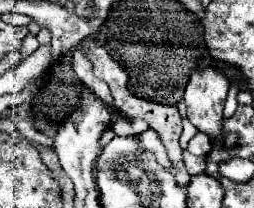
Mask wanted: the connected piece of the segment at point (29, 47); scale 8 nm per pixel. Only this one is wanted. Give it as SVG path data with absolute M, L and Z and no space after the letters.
M28 34L28 36L24 38L24 42L22 42L22 48L18 50L18 56L20 56L20 60L26 60L30 54L34 54L34 50L36 50L36 48L38 48L36 36Z

